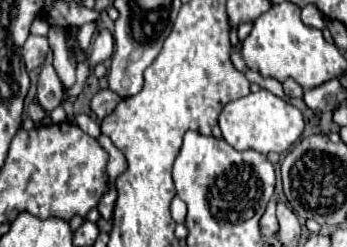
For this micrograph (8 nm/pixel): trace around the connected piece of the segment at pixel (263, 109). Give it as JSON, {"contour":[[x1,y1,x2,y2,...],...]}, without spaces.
{"contour":[[261,89,257,93,249,93,247,97,235,99,227,103,219,115,219,125,223,131,223,139,237,151,255,149,259,153,283,153,295,141,301,139,303,133,303,115,297,107,283,101,281,97,269,93,267,89]]}

